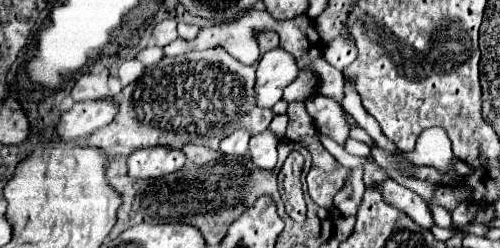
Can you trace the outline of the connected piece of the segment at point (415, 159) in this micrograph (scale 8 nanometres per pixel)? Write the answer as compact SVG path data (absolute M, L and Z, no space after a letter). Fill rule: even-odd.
M439 127L427 129L419 139L417 139L417 149L411 153L397 151L399 157L407 159L411 165L433 165L441 169L443 173L447 171L457 171L459 175L469 175L473 173L471 167L467 167L463 161L457 161L453 151L451 151L451 141L447 133Z

